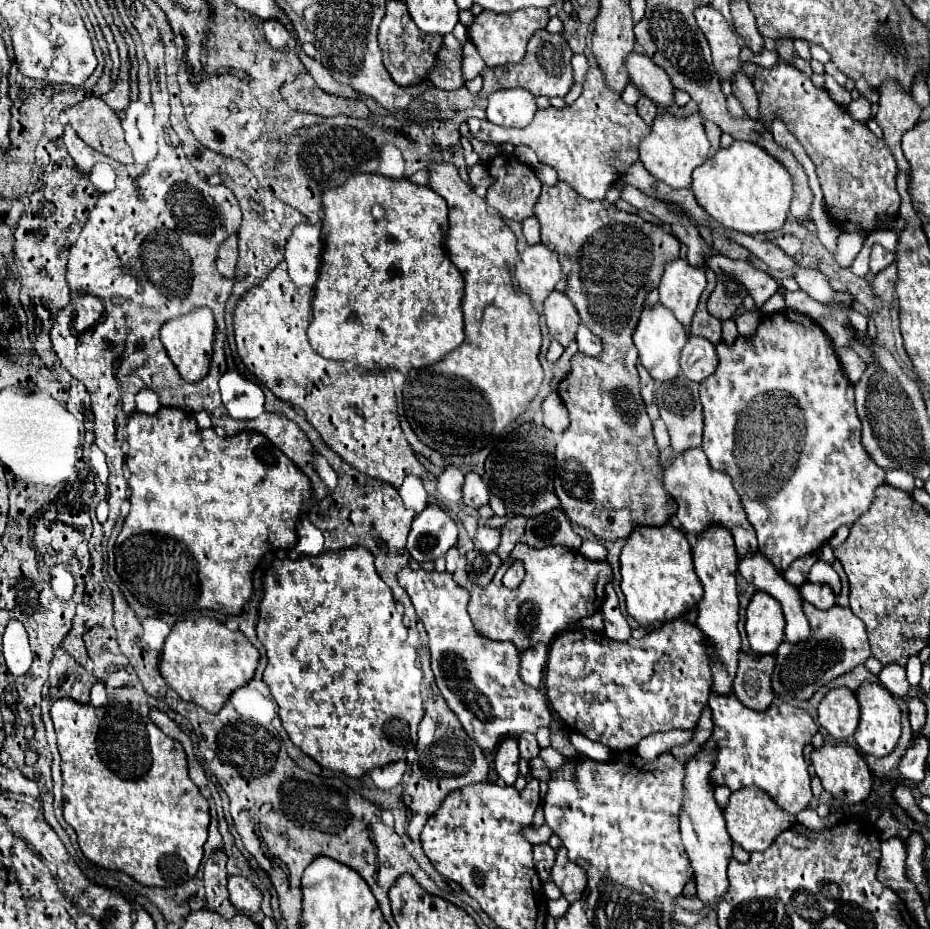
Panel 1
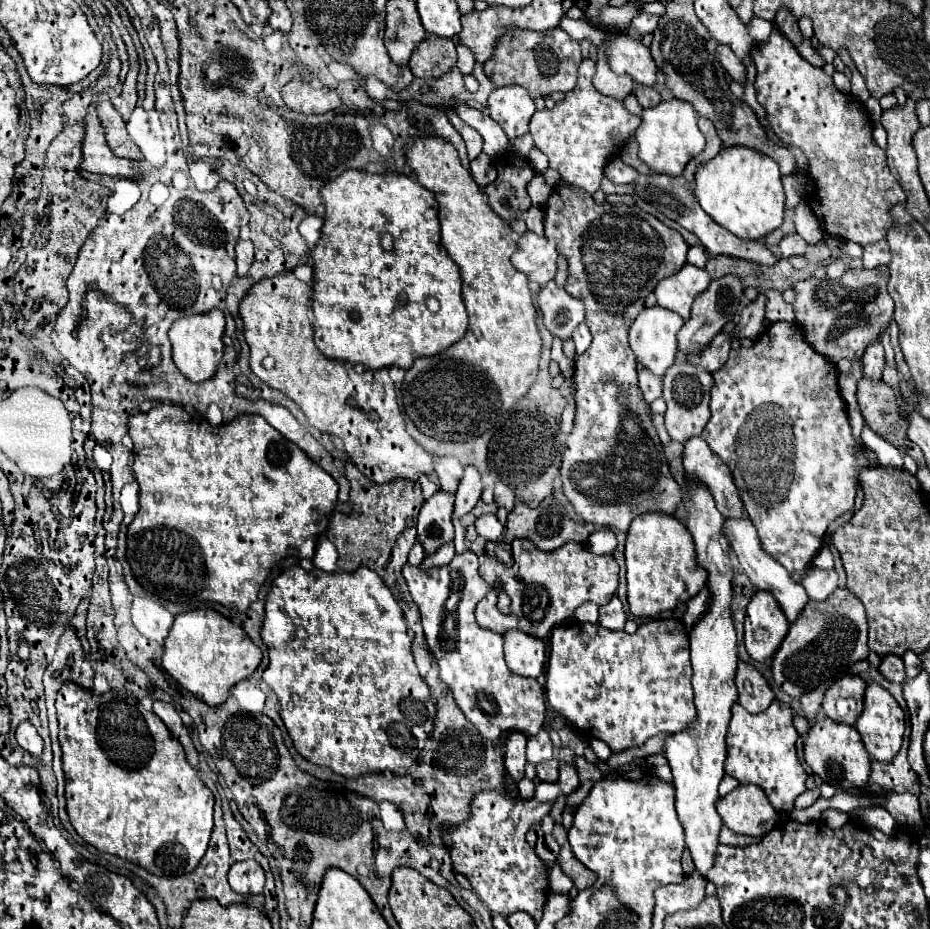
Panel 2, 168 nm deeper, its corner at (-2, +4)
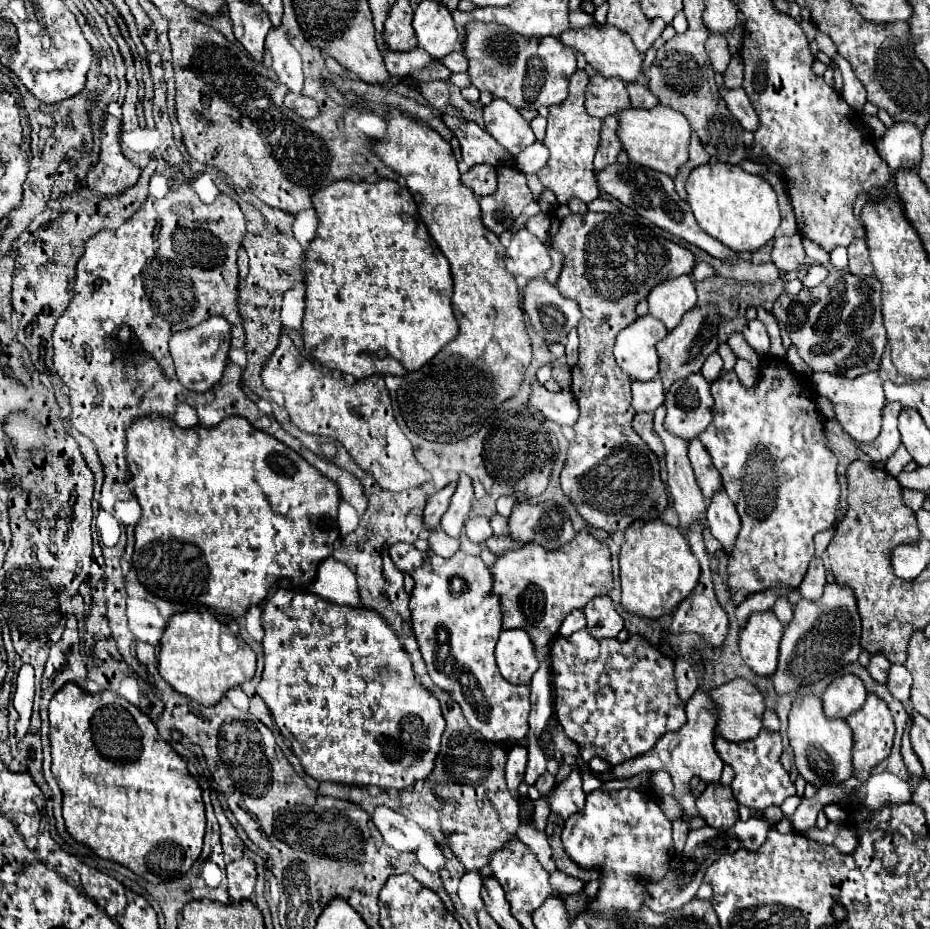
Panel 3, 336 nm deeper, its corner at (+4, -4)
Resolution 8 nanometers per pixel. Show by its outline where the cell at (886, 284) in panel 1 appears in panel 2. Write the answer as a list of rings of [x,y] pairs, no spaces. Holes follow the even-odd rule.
[[[885,265],[877,269],[863,269],[863,267],[847,269],[841,279],[809,277],[809,279],[797,281],[793,285],[795,321],[803,329],[803,335],[813,345],[813,349],[821,353],[823,357],[827,357],[831,363],[837,363],[841,359],[861,359],[865,349],[881,337],[883,329],[893,319],[893,299],[887,293],[887,281],[889,281],[889,271]]]

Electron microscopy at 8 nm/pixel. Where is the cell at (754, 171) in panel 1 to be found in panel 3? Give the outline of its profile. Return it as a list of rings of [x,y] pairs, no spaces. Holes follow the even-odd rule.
[[[707,163],[707,165],[695,167],[687,179],[687,203],[691,205],[699,227],[737,253],[757,251],[761,245],[765,245],[769,239],[775,237],[775,231],[779,227],[779,205],[777,205],[777,195],[773,191],[773,187],[761,175],[751,175],[751,173],[743,171],[739,165],[731,165],[731,163],[711,165],[711,163]]]

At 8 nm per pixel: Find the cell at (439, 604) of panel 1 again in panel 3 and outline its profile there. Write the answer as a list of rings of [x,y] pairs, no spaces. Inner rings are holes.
[[[397,543],[391,547],[391,557],[395,565],[401,571],[407,571],[413,581],[413,593],[409,601],[411,619],[413,619],[413,631],[419,643],[419,649],[423,653],[423,659],[427,663],[427,671],[437,687],[441,687],[445,693],[449,693],[461,707],[467,723],[471,729],[479,731],[487,741],[523,741],[529,733],[529,685],[511,685],[501,677],[495,663],[495,643],[501,633],[501,609],[499,609],[499,597],[491,595],[491,571],[489,567],[473,555],[465,555],[463,551],[457,551],[453,557],[443,559],[429,551],[417,551],[409,543]]]

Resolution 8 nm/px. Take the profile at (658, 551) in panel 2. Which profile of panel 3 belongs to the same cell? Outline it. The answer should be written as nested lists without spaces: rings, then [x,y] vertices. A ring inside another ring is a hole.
[[[659,519],[635,521],[625,531],[625,543],[621,545],[621,605],[625,611],[659,619],[661,615],[673,613],[677,603],[685,599],[701,575],[699,561],[689,549],[683,533]]]

